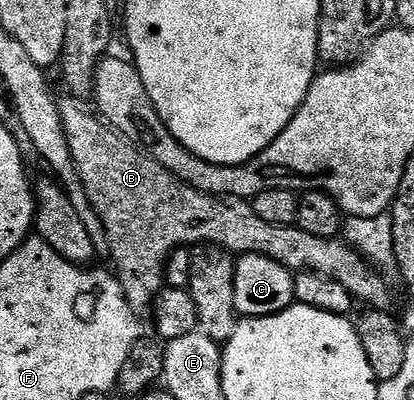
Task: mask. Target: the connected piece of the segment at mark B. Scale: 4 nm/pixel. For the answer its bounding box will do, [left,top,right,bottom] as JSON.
[59,94,393,314]

